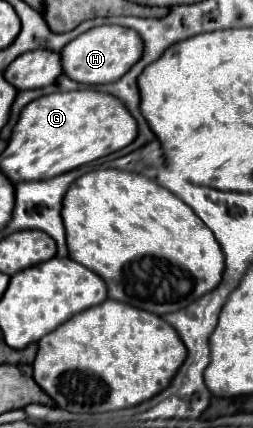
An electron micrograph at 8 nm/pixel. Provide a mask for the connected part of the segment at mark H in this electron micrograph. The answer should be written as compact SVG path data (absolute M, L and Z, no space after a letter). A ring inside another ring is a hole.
M103 25L103 27L95 27L89 29L87 33L79 35L77 39L73 39L63 51L63 73L79 83L87 83L87 85L103 85L103 83L113 83L117 79L121 79L121 75L125 75L133 63L137 63L137 59L141 59L141 51L143 51L143 43L141 37L127 27L119 27L119 25Z

